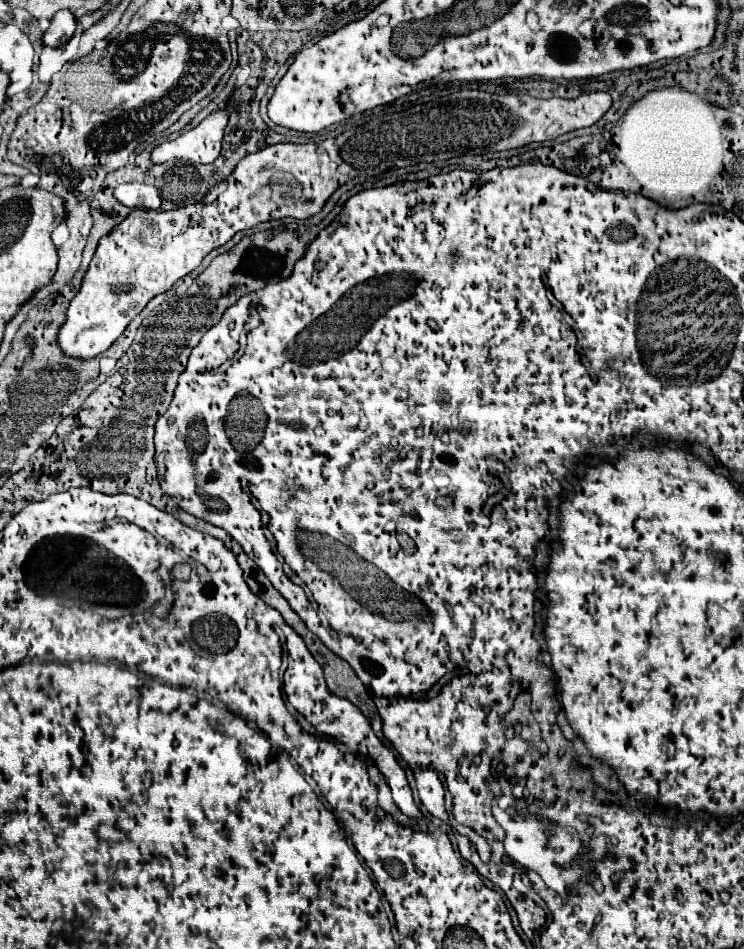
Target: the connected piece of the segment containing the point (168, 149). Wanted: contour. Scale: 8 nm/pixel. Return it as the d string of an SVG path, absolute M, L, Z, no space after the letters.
M229 101L223 108L205 117L197 127L185 131L177 139L159 143L151 151L151 161L160 164L171 159L189 159L193 163L213 163L219 157L223 131L231 111L233 103Z

